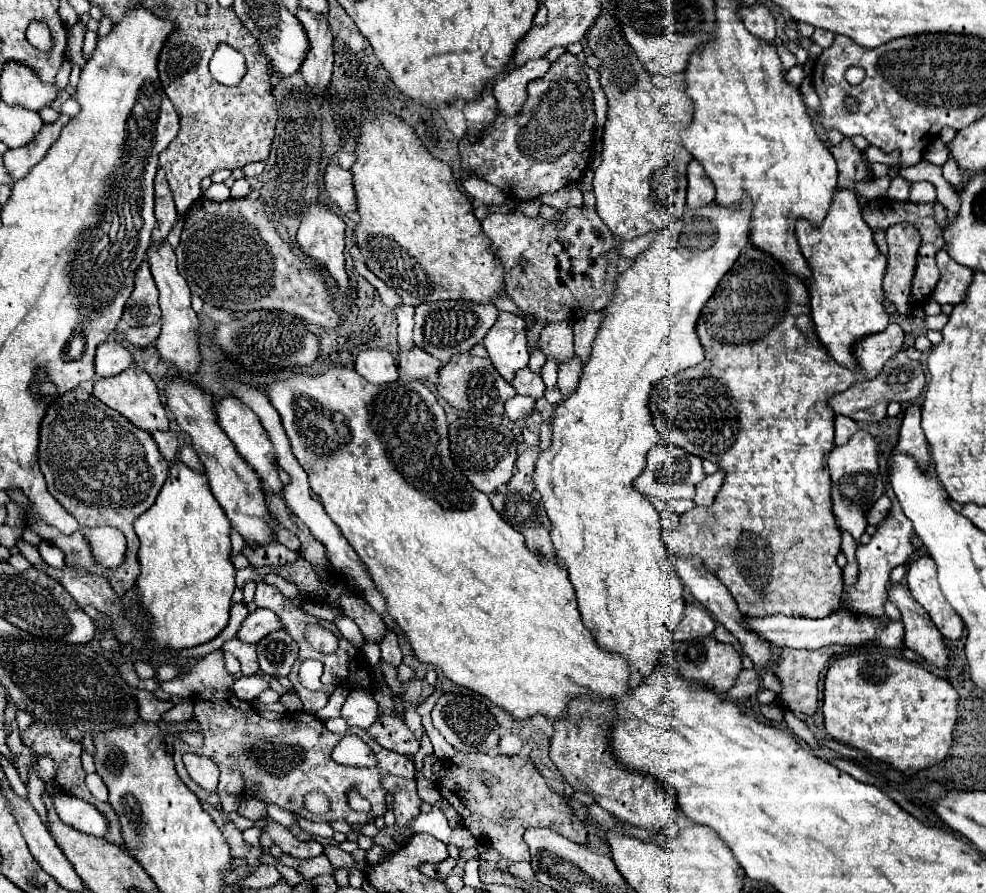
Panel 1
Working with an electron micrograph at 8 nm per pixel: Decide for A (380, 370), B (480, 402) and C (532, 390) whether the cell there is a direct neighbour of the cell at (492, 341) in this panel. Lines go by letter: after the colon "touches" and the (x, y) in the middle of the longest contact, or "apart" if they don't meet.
A: apart
B: touches (497, 370)
C: touches (516, 372)

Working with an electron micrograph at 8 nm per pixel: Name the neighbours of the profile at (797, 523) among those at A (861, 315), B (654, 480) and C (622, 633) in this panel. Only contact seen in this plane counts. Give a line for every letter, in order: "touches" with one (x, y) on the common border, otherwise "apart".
A: touches (825, 345)
B: touches (681, 448)
C: touches (700, 343)

